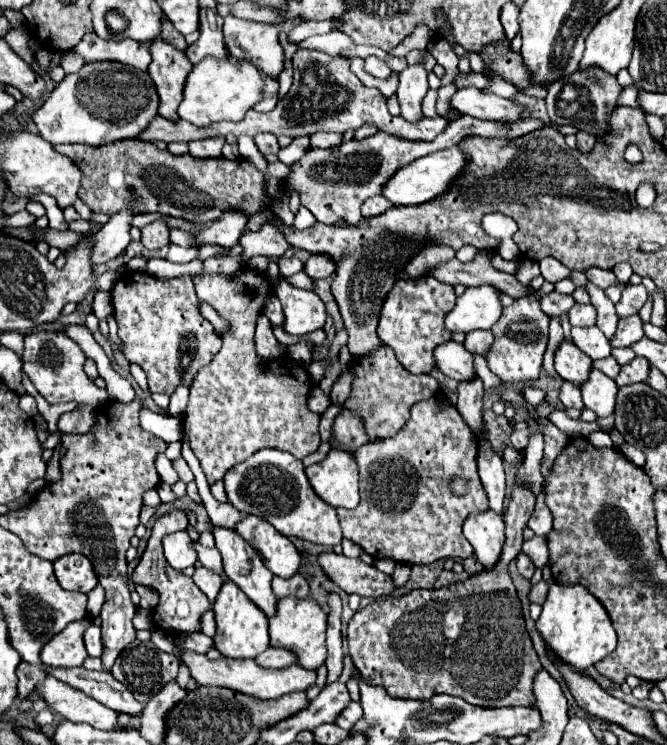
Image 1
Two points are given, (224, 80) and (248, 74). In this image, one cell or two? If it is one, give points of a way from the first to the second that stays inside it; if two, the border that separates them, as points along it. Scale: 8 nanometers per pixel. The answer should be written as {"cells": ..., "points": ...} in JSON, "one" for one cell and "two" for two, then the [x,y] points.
{"cells":"one","points":[[237,84]]}

